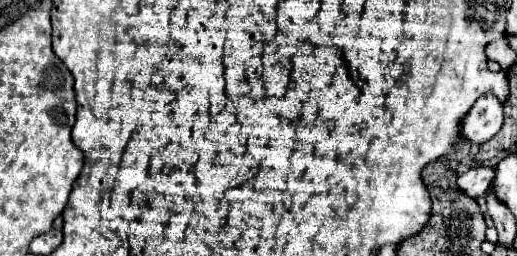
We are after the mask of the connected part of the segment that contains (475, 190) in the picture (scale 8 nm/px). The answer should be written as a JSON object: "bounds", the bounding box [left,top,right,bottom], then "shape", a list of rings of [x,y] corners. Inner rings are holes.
{"bounds":[456,165,494,199],"shape":[[[480,165],[480,167],[472,167],[464,175],[460,175],[456,183],[464,195],[468,195],[470,199],[478,199],[490,189],[492,179],[494,179],[494,169]]]}

